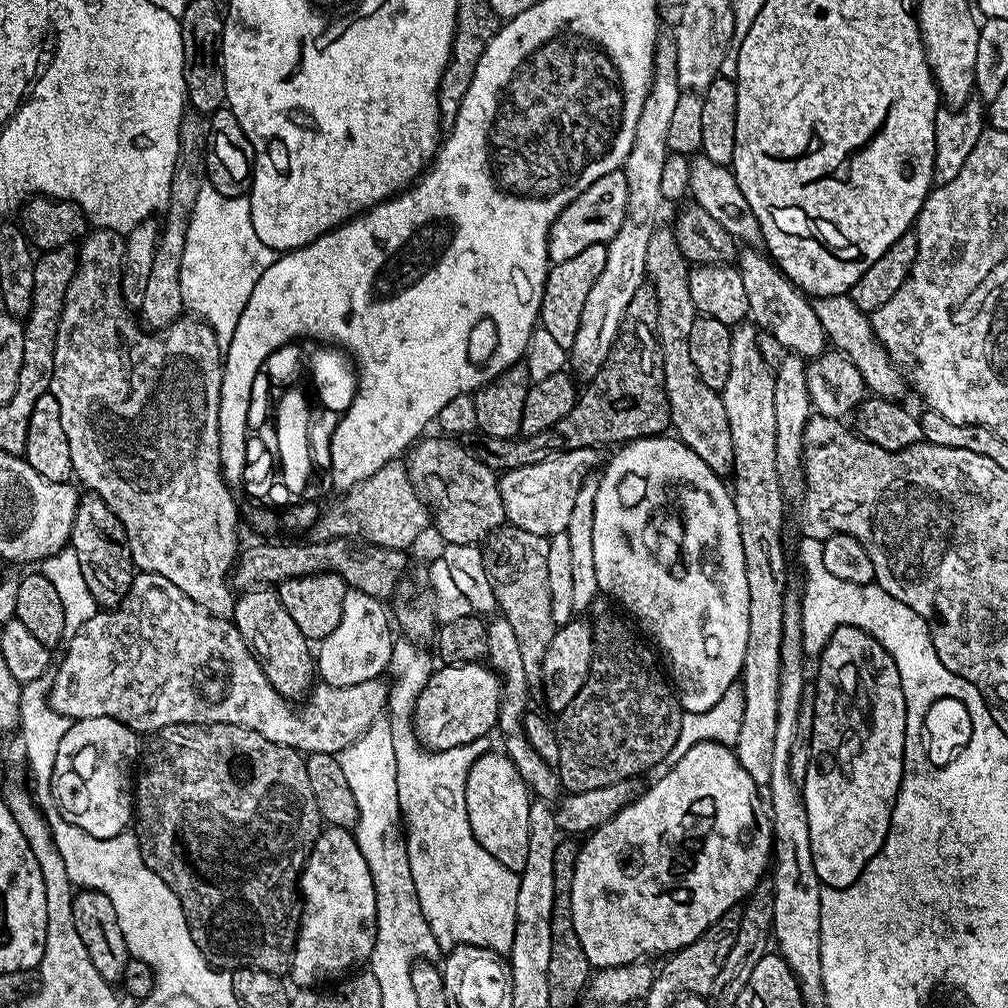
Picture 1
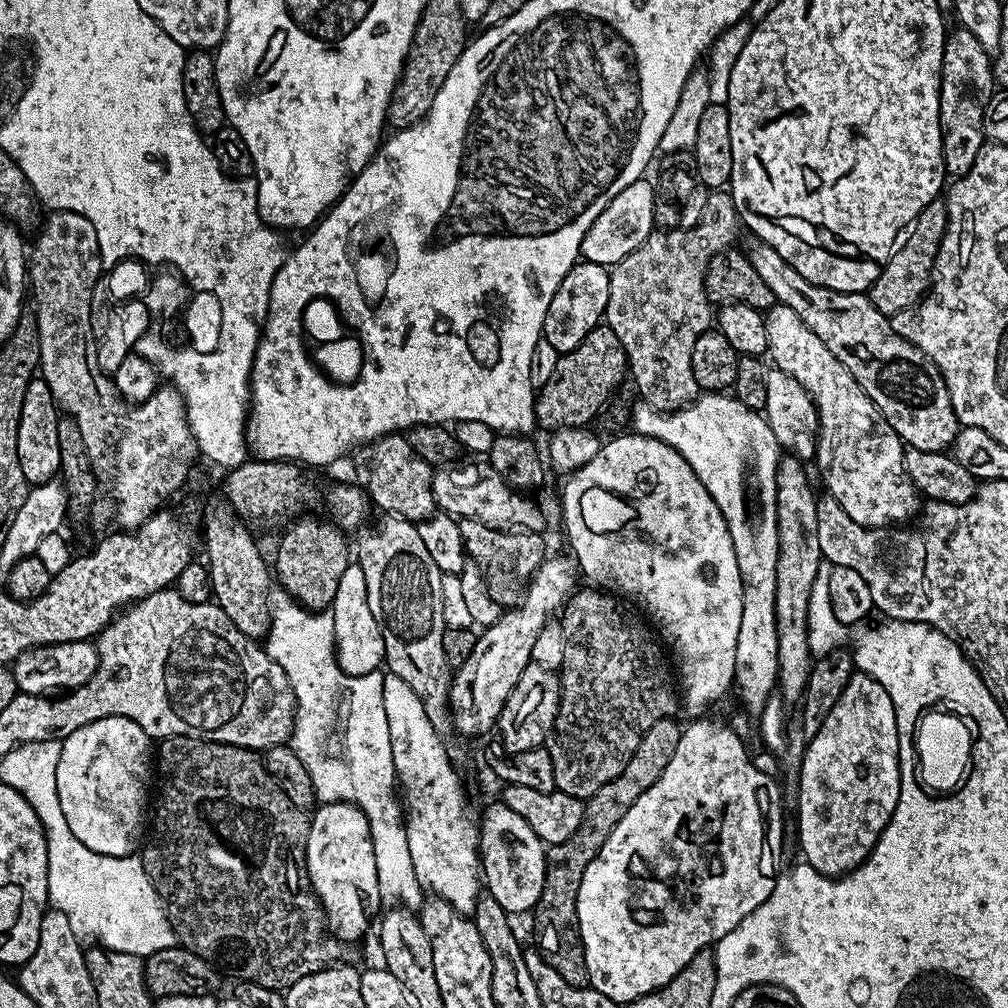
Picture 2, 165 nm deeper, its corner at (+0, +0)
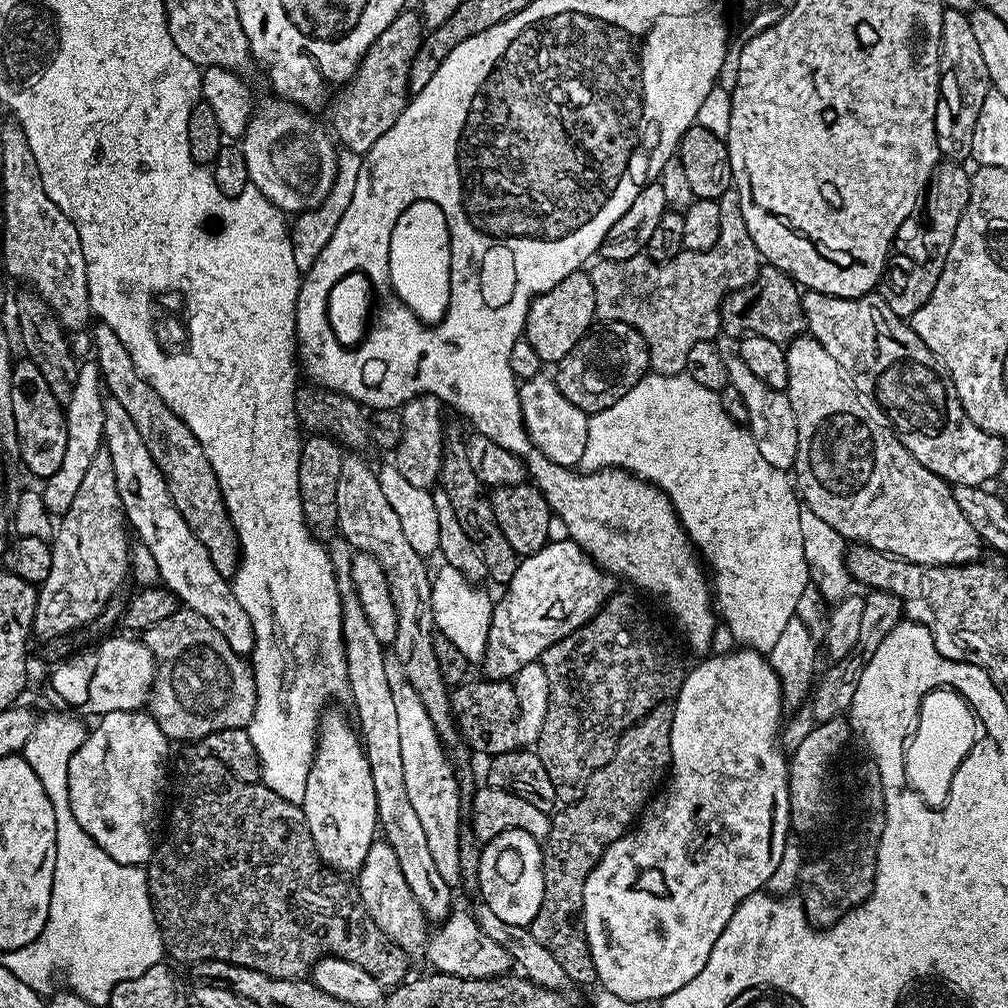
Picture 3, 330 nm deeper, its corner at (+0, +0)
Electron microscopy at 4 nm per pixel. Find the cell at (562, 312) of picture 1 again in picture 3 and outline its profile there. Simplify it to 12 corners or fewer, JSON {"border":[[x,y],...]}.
{"border":[[587,271],[533,296],[524,323],[545,365],[559,364],[597,319]]}

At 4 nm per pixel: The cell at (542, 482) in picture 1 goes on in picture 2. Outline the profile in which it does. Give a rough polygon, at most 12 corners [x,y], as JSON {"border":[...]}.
{"border":[[491,464],[440,466],[441,513],[543,533],[544,516]]}

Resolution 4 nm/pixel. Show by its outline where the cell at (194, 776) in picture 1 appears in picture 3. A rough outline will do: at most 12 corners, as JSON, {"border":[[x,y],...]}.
{"border":[[207,751],[146,865],[165,953],[385,986],[409,953],[324,880],[303,807]]}

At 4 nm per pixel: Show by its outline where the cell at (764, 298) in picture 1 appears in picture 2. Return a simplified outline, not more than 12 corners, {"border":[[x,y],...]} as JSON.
{"border":[[790,306],[764,321],[771,363],[820,419],[814,465],[854,522],[922,500],[906,445]]}

